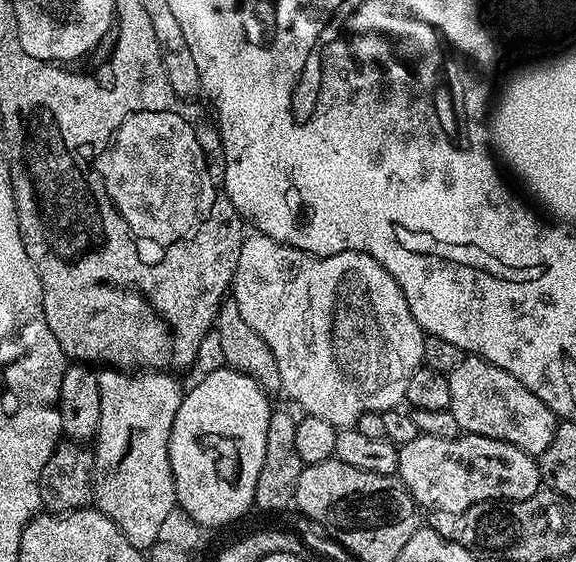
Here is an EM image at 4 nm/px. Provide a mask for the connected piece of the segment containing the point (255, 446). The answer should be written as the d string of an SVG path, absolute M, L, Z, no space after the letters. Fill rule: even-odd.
M226 367L204 373L195 386L183 394L181 407L173 419L169 441L169 463L175 480L175 500L178 508L193 518L200 527L227 525L243 517L255 503L257 475L265 463L265 435L269 435L269 419L273 412L272 398L245 373Z

